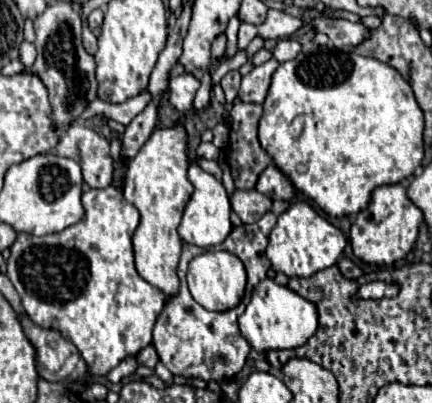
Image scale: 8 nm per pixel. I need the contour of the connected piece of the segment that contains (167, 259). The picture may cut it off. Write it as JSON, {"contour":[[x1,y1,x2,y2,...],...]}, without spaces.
{"contour":[[175,124,169,128,159,128,143,144,139,154,131,158,123,194,139,210,141,222,133,234,135,248,135,268,149,284,157,286,163,294,173,296,179,288,177,262,181,256,183,240,177,234,177,226,183,218,183,210,193,194,193,184,187,180,189,156,187,156,189,136,185,126]]}

